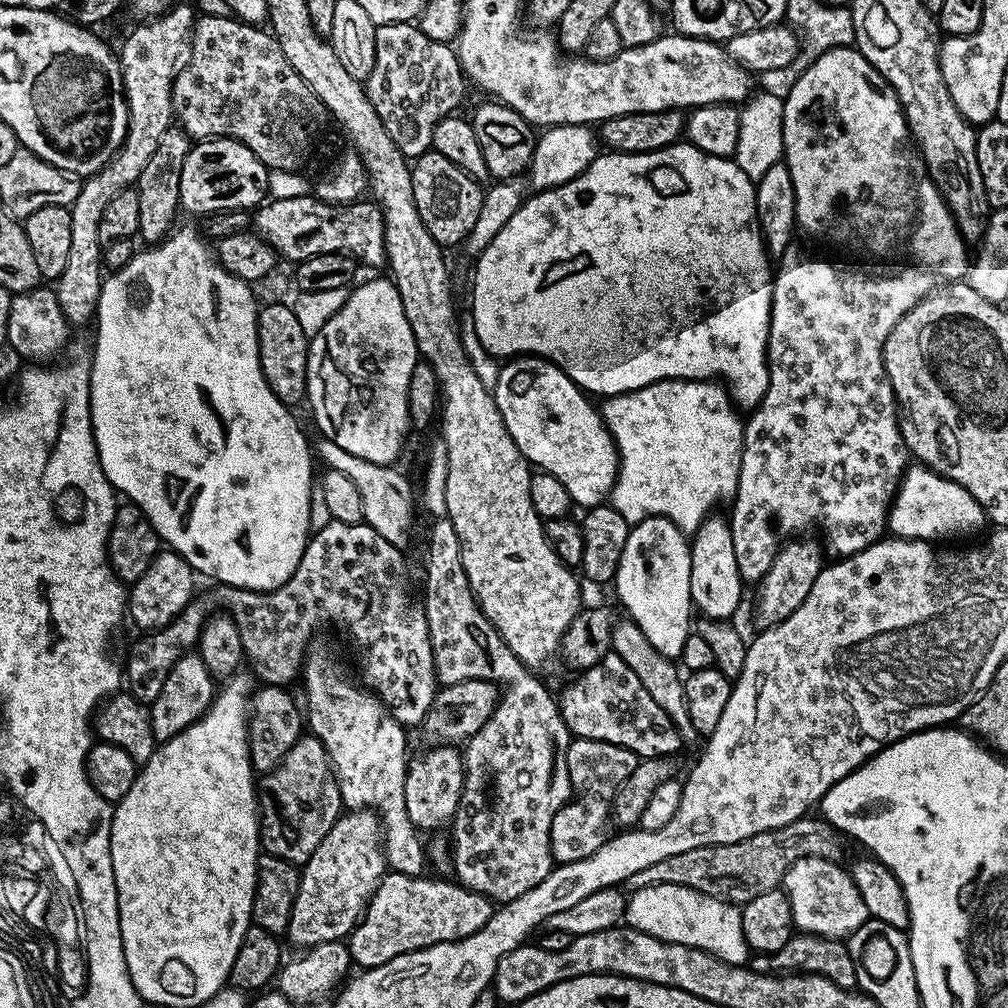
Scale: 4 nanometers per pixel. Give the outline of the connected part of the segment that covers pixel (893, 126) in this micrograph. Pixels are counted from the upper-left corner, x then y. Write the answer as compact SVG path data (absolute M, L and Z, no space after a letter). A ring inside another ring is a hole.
M855 47L830 49L828 52L822 53L814 64L810 65L809 69L798 78L798 82L794 83L793 89L790 90L788 98L784 101L784 160L786 163L781 162L770 166L770 170L766 170L766 174L762 174L762 178L755 181L756 220L760 223L765 248L770 252L775 251L776 248L777 255L784 254L791 245L790 238L796 228L797 218L799 224L812 234L836 232L838 239L853 240L854 243L861 244L866 251L877 252L880 256L894 251L899 244L904 244L905 250L916 259L913 261L917 265L934 270L935 275L937 277L944 276L940 278L945 281L956 282L967 277L970 252L964 249L966 241L957 230L952 212L948 209L944 197L936 189L935 182L929 180L926 175L924 162L920 158L919 151L914 147L914 141L908 131L908 120L904 117L904 108L900 105L900 100L894 94L892 87L886 82L886 78L882 78L882 74L878 74L878 70L874 70L874 66L870 66L870 62L866 62L866 58L861 52L857 52Z

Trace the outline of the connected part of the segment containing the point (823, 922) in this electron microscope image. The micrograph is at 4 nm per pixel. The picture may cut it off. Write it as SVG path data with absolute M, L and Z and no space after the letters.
M821 856L802 858L790 866L784 875L782 887L790 902L793 925L801 933L847 938L870 919L866 902L862 902L862 894L858 894L858 886L852 880L851 871L847 867L843 868L836 860L827 860Z

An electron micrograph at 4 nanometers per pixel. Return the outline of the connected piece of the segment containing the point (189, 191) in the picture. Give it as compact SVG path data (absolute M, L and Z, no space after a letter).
M227 138L193 143L182 166L179 207L185 212L207 214L228 209L252 210L265 199L269 169L245 144Z

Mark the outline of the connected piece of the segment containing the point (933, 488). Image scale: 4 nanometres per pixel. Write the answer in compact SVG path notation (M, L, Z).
M912 466L905 471L900 487L896 489L896 498L888 510L886 528L893 537L901 540L937 542L936 540L948 540L951 536L968 536L971 532L978 531L983 524L986 524L986 517L982 506L978 506L978 502L965 488L958 486L953 480L946 479L945 476L938 475L931 468Z

